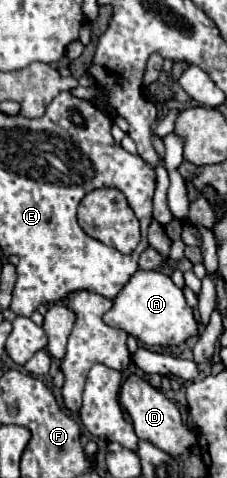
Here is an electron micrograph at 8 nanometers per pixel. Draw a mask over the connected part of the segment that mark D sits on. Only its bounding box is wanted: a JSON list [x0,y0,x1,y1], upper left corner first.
[120,376,196,458]

